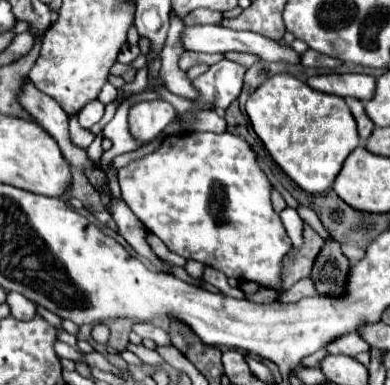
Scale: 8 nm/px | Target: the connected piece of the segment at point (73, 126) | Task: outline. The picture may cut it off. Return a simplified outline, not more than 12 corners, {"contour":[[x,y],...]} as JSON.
{"contour":[[77,118],[69,122],[71,142],[89,148],[93,138],[89,130],[79,126]]}

